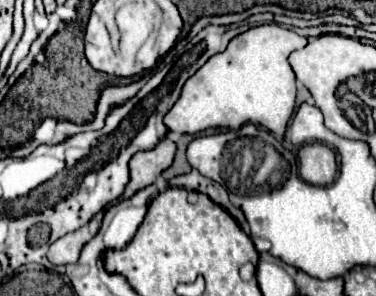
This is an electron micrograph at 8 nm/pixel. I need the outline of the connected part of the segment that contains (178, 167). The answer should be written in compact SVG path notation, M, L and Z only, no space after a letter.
M184 135L184 137L180 137L180 141L178 141L178 151L176 151L176 157L174 157L174 163L162 173L162 177L168 181L168 179L172 179L172 177L176 177L176 175L182 175L182 173L188 173L192 167L188 165L188 161L186 161L186 145L192 141L192 135Z

